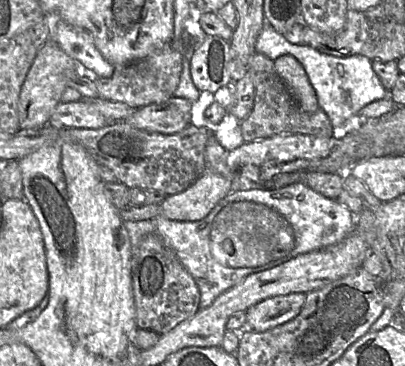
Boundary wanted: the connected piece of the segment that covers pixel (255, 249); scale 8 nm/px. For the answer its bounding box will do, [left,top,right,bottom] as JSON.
[124,183,355,309]

